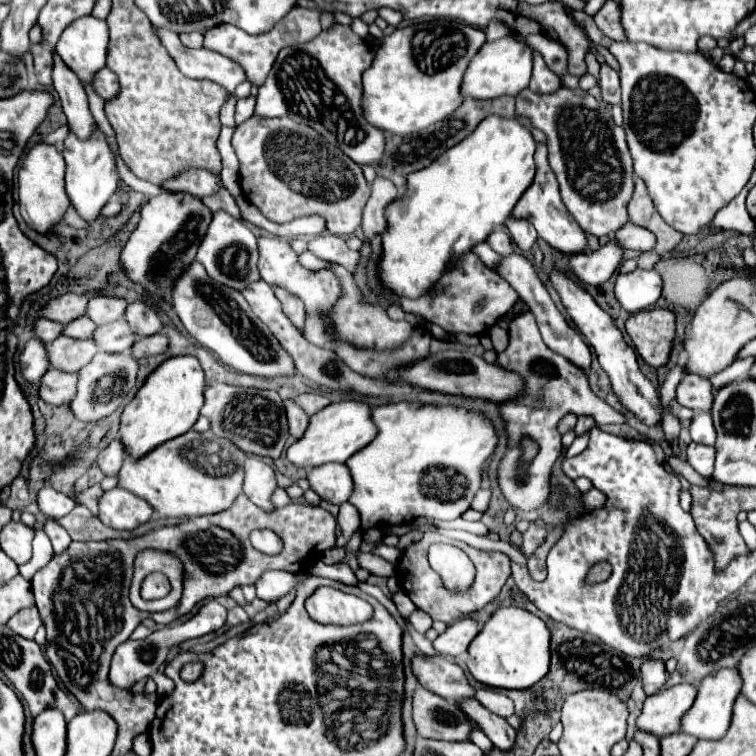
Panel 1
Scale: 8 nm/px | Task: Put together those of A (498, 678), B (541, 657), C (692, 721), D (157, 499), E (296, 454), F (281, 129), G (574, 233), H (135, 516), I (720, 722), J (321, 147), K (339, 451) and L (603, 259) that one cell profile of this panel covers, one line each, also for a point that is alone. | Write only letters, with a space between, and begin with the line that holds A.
A B
C I
D
E K
F J
G
H
L

